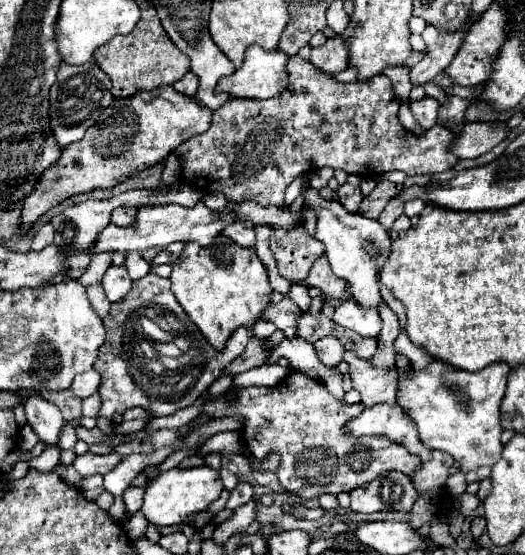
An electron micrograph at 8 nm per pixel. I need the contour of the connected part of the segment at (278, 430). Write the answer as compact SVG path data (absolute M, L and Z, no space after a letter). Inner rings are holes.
M302 373L288 375L288 379L276 387L242 389L232 405L228 401L228 393L216 401L208 399L204 403L204 413L216 419L236 415L244 421L244 445L258 461L264 461L270 453L278 453L280 467L276 469L276 477L280 485L302 499L314 499L322 493L350 493L386 471L402 471L410 477L416 469L420 469L422 463L416 455L386 437L374 435L354 439L346 435L344 425L350 419L356 419L362 411L362 403L346 405L332 397L322 383Z

